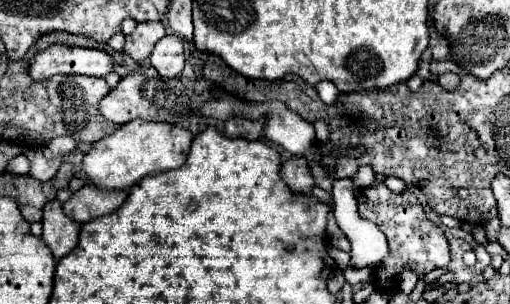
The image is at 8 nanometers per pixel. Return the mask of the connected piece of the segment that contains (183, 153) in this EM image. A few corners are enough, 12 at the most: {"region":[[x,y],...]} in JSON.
{"region":[[134,120],[98,140],[84,172],[106,190],[188,158],[192,132]]}

